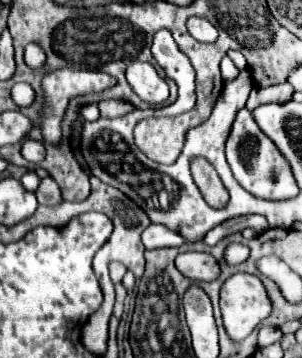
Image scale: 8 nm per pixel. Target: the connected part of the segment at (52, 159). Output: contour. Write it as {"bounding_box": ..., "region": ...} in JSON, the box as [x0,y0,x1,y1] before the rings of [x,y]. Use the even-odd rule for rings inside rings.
{"bounding_box":[40,152,90,202],"region":[[[60,152],[60,156],[46,156],[46,160],[40,164],[60,186],[62,198],[66,202],[82,202],[90,194],[90,182],[88,174],[80,168],[80,164],[74,160],[70,152]]]}

